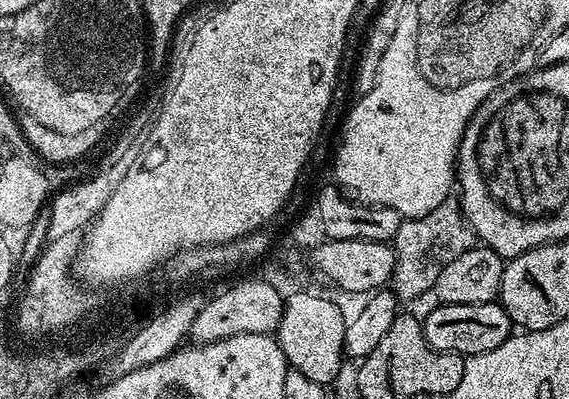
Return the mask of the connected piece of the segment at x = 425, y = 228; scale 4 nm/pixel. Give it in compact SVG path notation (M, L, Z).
M452 200L434 208L434 212L426 216L401 221L394 239L396 263L390 283L390 289L397 299L411 300L433 289L438 280L438 272L442 272L450 260L455 260L457 256L462 256L462 252L477 245L475 233L477 231L470 225L463 209Z

